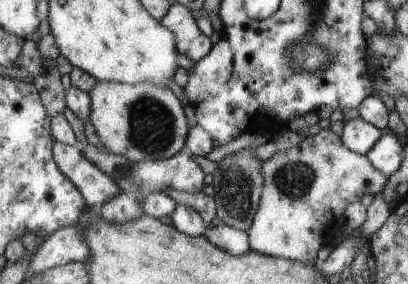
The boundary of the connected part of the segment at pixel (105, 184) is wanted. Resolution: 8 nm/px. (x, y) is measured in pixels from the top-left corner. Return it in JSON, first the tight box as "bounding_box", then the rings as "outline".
{"bounding_box":[53,142,120,207],"outline":[[[57,142],[53,148],[53,158],[58,169],[81,190],[87,205],[100,207],[120,193],[114,179],[87,160],[78,148]]]}

